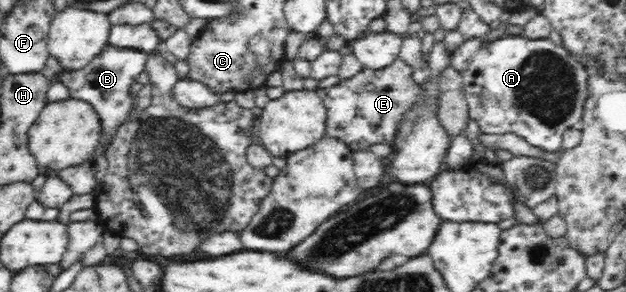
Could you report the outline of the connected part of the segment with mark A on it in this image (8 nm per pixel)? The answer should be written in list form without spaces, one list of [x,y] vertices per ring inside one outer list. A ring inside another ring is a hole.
[[[504,35],[486,43],[473,57],[471,64],[463,70],[463,78],[468,116],[478,122],[481,132],[514,132],[547,154],[562,150],[561,134],[565,128],[579,125],[583,116],[583,104],[588,96],[588,88],[585,86],[587,69],[579,59],[571,55],[565,47],[557,46],[549,39],[530,40],[522,35]]]

